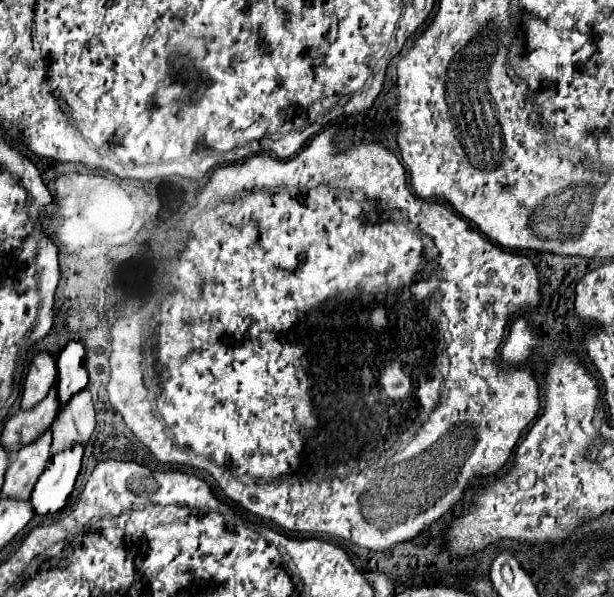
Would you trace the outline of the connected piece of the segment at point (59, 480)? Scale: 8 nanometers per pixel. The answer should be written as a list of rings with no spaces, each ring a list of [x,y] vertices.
[[[71,444],[51,456],[31,494],[31,504],[37,514],[57,512],[67,504],[67,496],[71,494],[81,468],[81,456],[81,444]]]

